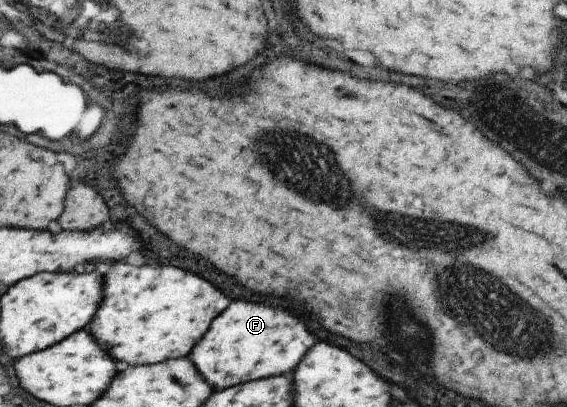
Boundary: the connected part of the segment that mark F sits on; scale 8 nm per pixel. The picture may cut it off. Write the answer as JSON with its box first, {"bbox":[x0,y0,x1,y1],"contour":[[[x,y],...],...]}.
{"bbox":[191,301,315,389],"contour":[[[231,301],[223,315],[217,315],[199,345],[191,349],[191,363],[215,389],[225,389],[251,379],[263,379],[293,371],[299,359],[315,343],[305,323],[287,309],[251,301]]]}

